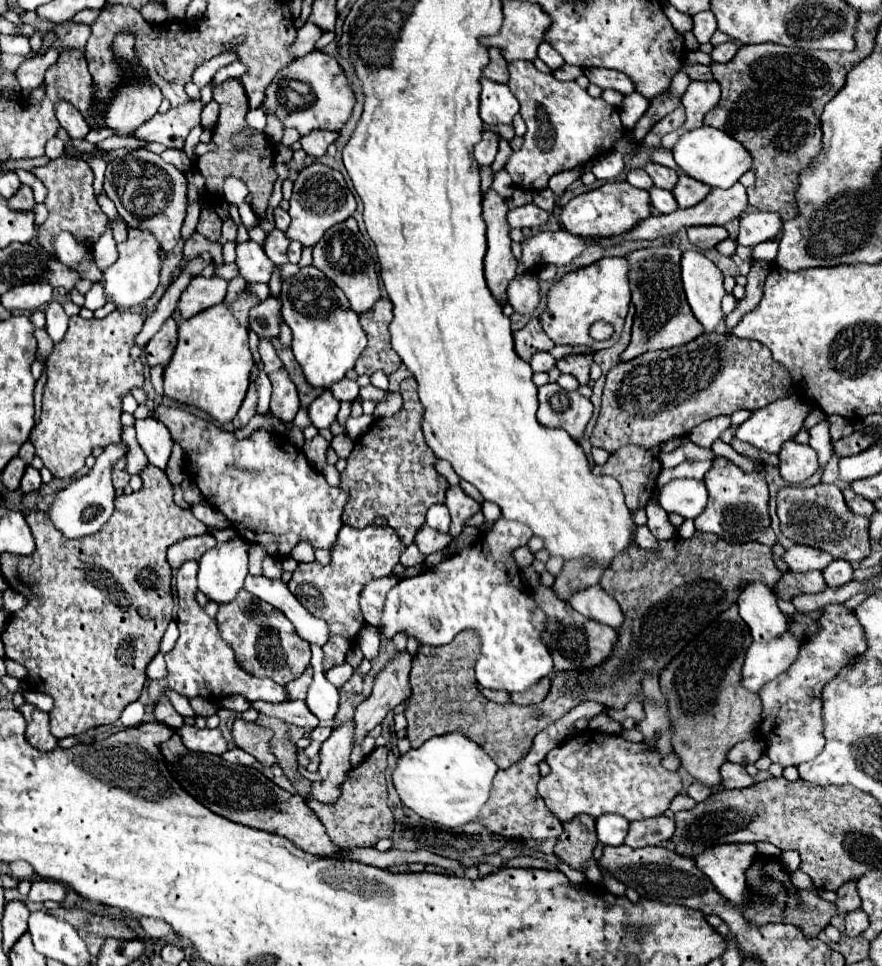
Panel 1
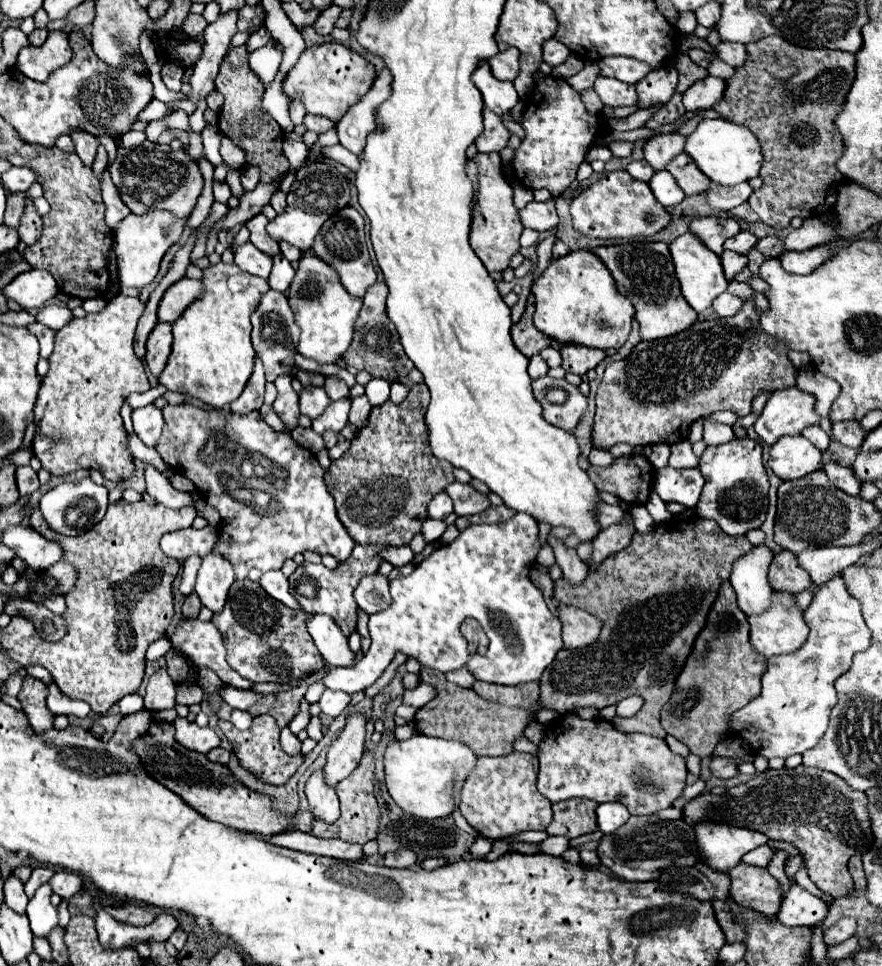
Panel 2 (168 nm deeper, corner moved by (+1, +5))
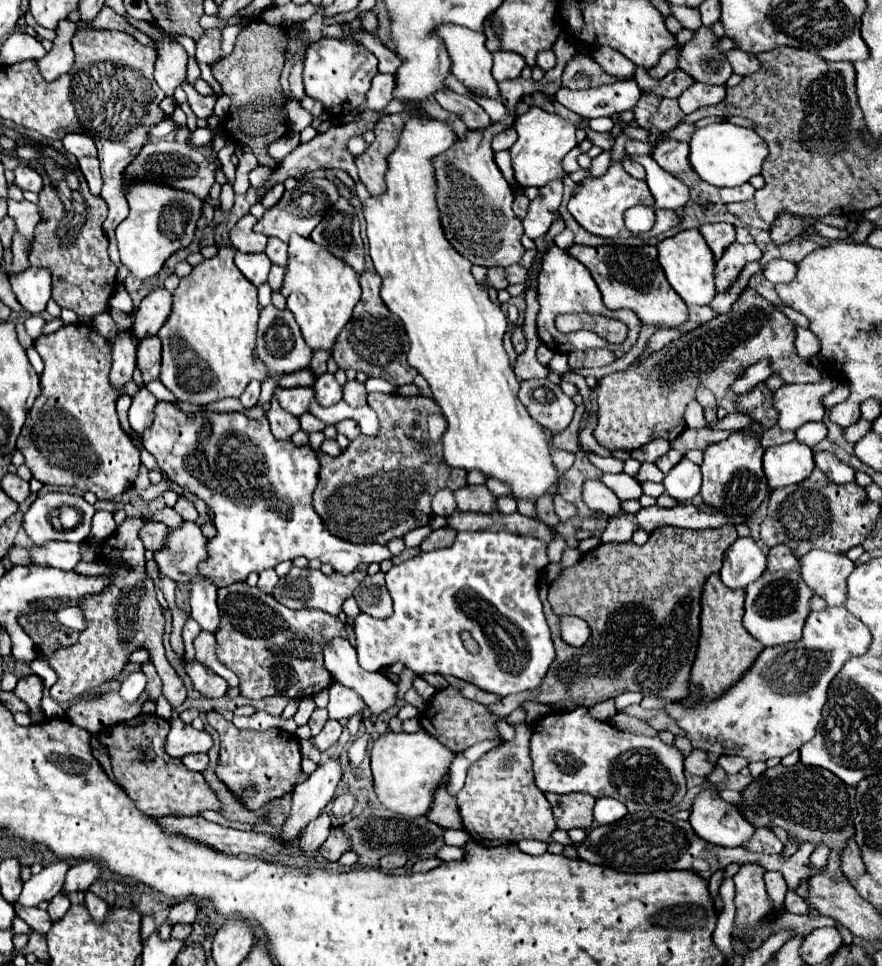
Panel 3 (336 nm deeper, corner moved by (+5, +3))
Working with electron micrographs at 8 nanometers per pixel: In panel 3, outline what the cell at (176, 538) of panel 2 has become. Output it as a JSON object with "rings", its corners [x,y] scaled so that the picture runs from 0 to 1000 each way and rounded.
{"rings":[[[167,539],[164,550],[160,552],[160,558],[169,570],[183,570],[189,564],[192,558],[192,546],[178,539]]]}

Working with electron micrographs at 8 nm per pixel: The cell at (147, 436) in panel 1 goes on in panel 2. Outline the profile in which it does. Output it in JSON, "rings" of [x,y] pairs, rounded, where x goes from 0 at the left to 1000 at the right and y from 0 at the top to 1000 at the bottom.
{"rings":[[[164,419],[158,423],[151,423],[151,442],[164,461],[176,463],[178,454],[183,452],[183,444],[185,444],[183,423],[178,423],[176,419]]]}

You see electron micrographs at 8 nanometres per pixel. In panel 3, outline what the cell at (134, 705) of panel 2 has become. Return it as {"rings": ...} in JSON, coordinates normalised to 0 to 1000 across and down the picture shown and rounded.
{"rings":[[[158,695],[158,697],[149,697],[139,705],[135,717],[137,717],[137,722],[139,722],[142,728],[153,728],[158,724],[158,719],[162,717],[162,713],[164,713],[164,699]]]}

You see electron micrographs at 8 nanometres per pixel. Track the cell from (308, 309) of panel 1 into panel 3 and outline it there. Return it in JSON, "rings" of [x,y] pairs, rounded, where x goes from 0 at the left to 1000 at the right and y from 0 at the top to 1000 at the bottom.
{"rings":[[[332,243],[332,247],[328,247],[328,272],[319,305],[325,310],[325,320],[341,339],[346,355],[355,363],[375,363],[382,347],[396,334],[400,320],[409,310],[409,297],[405,283],[398,276],[391,276],[380,264],[373,264],[373,260],[364,260],[353,247]]]}

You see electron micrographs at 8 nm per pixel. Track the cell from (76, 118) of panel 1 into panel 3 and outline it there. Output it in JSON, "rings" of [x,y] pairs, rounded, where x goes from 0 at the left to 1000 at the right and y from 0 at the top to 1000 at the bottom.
{"rings":[[[92,163],[90,175],[94,177],[105,202],[112,202],[115,194],[117,194],[117,185],[115,185],[115,179],[112,179],[112,165],[110,163]]]}

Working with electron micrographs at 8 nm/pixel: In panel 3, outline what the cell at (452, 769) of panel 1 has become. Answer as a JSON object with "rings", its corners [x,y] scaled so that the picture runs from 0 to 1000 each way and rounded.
{"rings":[[[439,757],[425,767],[421,775],[425,821],[441,840],[461,846],[484,844],[493,829],[493,819],[500,815],[505,802],[509,800],[514,786],[516,780],[509,777],[505,771],[495,769],[495,765],[491,765],[482,757],[473,759]]]}

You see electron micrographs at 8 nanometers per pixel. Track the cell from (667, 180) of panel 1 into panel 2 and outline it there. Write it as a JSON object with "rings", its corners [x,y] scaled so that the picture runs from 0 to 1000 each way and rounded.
{"rings":[[[759,138],[759,140],[743,140],[729,148],[729,160],[734,169],[747,177],[754,175],[754,171],[774,156],[779,142],[772,138]]]}

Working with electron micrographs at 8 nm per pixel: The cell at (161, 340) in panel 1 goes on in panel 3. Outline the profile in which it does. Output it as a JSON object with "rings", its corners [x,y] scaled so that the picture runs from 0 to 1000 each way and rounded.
{"rings":[[[178,347],[158,353],[158,357],[155,357],[155,380],[160,382],[160,388],[162,388],[164,396],[180,392],[183,353],[180,353]]]}

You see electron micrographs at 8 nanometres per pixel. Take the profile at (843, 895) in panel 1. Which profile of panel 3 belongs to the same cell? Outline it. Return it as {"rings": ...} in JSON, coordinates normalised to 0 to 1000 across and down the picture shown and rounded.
{"rings":[[[967,869],[963,871],[963,877],[954,883],[954,895],[956,895],[956,904],[960,906],[963,912],[981,906],[981,895],[976,891],[976,881],[974,881],[974,877]]]}

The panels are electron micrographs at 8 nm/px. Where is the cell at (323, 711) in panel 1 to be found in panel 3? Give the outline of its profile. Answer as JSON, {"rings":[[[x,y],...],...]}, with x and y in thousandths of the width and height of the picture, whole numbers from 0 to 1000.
{"rings":[[[378,707],[373,711],[373,730],[371,730],[371,736],[373,736],[373,742],[375,744],[396,744],[398,740],[402,740],[405,736],[409,736],[414,732],[414,728],[407,724],[407,719],[396,713],[396,711],[389,711],[384,707]]]}

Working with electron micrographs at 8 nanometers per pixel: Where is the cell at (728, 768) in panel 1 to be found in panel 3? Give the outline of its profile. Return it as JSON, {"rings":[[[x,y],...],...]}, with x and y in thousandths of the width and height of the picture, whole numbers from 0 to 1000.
{"rings":[[[786,775],[781,784],[777,784],[777,798],[781,798],[783,802],[793,802],[793,804],[802,804],[808,798],[806,788],[802,786],[799,777]]]}

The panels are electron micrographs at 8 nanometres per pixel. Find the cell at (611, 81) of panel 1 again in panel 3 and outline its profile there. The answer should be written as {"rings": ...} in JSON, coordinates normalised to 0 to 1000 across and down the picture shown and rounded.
{"rings":[[[681,49],[672,55],[672,61],[681,67],[681,71],[695,80],[702,82],[713,82],[720,76],[720,65],[715,65],[713,61],[709,61],[709,57],[693,53],[688,49]]]}

